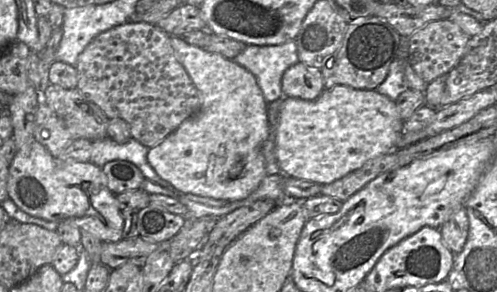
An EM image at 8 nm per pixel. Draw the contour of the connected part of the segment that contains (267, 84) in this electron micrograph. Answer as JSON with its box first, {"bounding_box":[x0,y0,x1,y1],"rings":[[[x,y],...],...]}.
{"bounding_box":[233,41,300,103],"rings":[[[289,41],[281,45],[247,45],[233,61],[254,75],[266,103],[271,103],[283,98],[282,76],[300,60],[295,41]]]}

